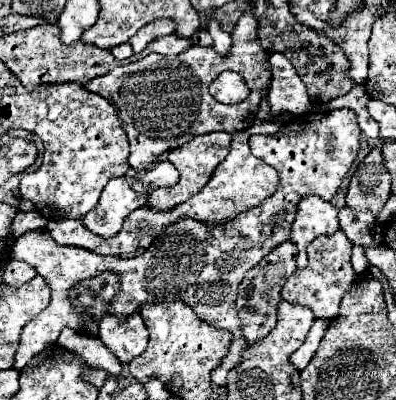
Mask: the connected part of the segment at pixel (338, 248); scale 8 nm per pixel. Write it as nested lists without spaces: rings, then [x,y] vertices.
[[[337,230],[331,236],[319,236],[317,240],[313,240],[307,248],[307,256],[309,256],[307,268],[297,268],[287,278],[281,290],[281,300],[311,308],[315,318],[329,318],[329,320],[337,318],[341,298],[355,280],[355,272],[351,266],[351,248],[353,244],[347,240],[343,230]]]

